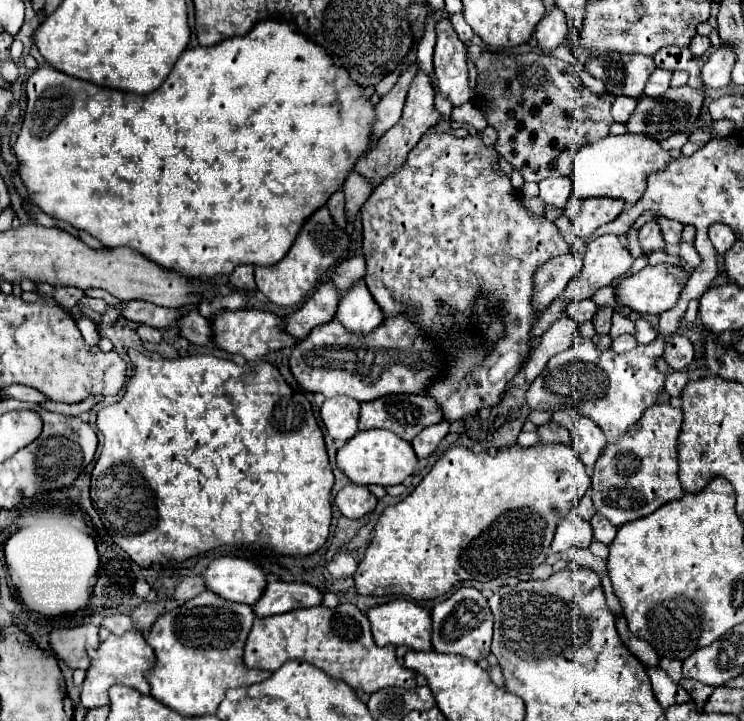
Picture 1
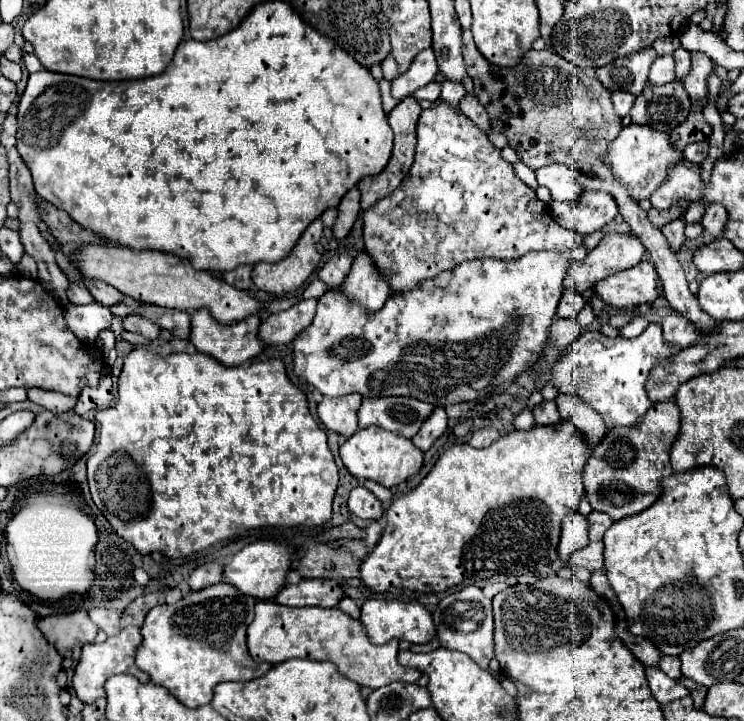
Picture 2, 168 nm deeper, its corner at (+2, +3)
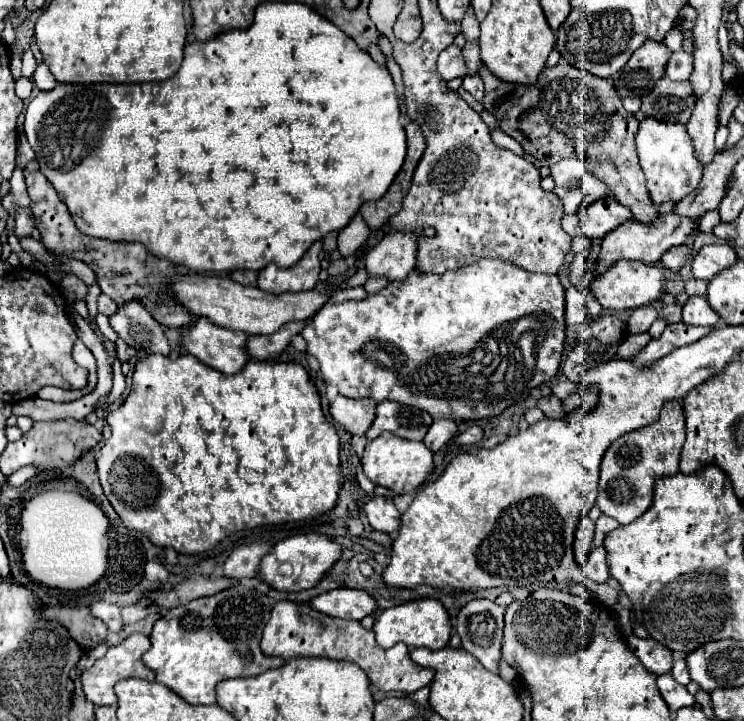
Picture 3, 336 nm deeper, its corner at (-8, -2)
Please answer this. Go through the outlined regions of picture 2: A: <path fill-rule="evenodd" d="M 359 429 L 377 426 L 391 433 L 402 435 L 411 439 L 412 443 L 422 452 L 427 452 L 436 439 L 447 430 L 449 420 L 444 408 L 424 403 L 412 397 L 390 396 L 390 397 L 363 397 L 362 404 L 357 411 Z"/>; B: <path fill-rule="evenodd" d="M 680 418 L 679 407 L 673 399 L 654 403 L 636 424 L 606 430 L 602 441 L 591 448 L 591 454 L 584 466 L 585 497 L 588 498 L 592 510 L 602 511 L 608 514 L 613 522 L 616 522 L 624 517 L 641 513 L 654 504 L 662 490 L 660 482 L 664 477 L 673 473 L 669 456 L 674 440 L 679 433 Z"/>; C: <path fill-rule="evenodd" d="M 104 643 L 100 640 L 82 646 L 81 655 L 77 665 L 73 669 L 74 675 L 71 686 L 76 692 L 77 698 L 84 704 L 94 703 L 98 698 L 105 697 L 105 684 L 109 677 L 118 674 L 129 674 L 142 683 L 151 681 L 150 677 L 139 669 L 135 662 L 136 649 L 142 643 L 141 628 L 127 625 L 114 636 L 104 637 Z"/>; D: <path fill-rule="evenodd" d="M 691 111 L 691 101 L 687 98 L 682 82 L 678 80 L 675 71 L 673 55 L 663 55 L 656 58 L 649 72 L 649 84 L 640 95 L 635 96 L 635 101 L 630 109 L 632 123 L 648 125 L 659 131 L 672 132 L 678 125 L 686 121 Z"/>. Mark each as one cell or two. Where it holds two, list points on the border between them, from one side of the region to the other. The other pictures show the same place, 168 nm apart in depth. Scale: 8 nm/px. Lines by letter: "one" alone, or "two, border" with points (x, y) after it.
A: two, border (435, 408), (421, 424), (412, 439)
B: one
C: one
D: two, border (677, 79), (665, 84), (649, 84)

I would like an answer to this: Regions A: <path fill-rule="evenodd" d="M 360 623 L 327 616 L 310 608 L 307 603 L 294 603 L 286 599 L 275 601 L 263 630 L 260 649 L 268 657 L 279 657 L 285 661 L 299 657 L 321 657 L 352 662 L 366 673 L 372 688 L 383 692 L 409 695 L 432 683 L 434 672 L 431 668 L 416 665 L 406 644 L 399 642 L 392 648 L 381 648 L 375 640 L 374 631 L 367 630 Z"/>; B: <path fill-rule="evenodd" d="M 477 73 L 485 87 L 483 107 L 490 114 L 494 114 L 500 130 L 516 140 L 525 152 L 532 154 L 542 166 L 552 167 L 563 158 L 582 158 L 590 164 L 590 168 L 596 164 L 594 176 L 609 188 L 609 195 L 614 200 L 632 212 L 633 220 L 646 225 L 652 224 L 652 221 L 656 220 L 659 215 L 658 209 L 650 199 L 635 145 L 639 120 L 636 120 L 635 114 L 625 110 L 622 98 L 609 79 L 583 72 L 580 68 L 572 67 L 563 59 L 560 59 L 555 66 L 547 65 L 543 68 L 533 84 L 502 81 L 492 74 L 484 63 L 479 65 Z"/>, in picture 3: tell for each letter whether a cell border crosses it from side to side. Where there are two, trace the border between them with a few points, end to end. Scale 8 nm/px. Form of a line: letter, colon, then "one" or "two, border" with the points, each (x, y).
A: one
B: one

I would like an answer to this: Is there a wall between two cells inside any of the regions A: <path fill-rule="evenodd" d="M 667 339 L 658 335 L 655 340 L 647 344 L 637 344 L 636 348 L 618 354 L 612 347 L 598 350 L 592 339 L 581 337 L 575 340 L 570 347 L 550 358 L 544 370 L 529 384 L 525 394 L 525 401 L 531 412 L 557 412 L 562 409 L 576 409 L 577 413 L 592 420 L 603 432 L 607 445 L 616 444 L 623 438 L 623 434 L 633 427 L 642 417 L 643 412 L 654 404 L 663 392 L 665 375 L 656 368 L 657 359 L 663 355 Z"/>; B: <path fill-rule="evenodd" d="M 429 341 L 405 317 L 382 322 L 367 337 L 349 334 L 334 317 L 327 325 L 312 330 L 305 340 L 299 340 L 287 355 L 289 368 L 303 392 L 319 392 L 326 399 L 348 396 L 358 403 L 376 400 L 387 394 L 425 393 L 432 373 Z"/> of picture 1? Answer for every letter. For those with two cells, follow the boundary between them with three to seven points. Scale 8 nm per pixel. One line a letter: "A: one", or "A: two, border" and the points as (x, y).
A: one
B: one

